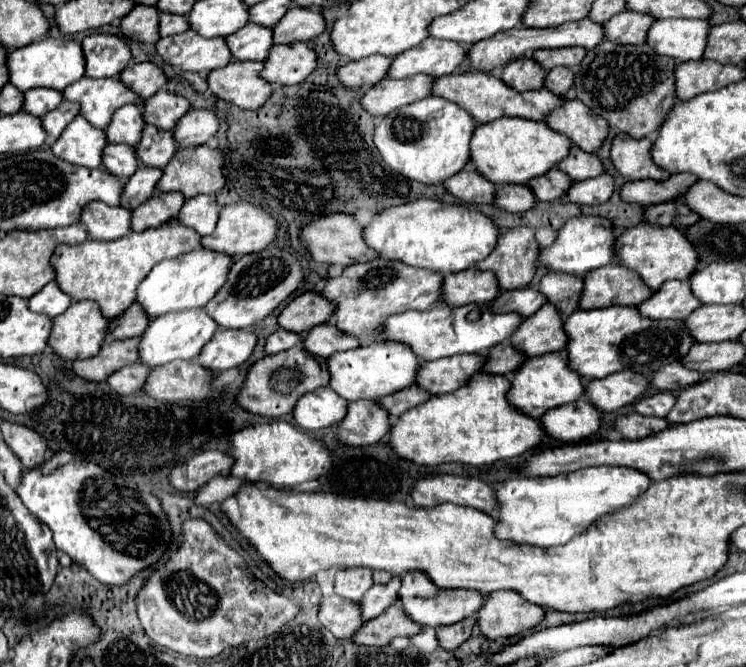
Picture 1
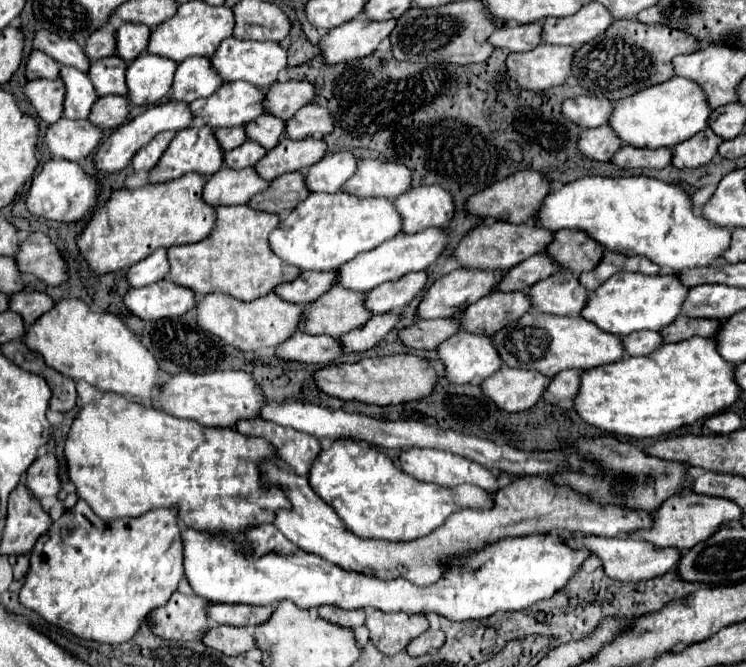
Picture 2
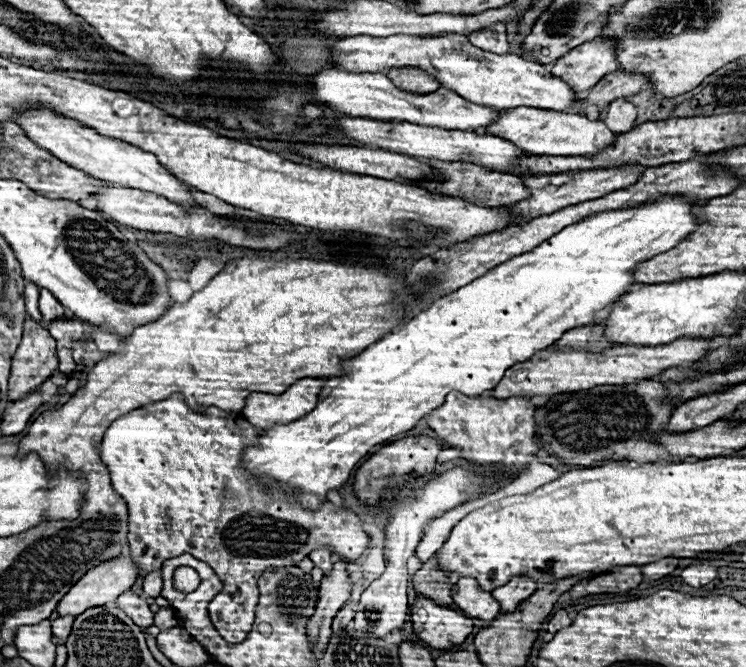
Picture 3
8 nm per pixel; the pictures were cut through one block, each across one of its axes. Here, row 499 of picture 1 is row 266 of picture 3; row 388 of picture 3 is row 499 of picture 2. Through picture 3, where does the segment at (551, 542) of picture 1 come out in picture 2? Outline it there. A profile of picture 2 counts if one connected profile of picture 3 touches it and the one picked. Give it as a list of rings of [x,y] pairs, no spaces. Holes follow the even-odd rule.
[[[342,438],[334,440],[328,450],[320,450],[310,466],[308,482],[312,490],[334,508],[344,528],[364,540],[418,540],[444,524],[458,508],[490,508],[492,504],[492,496],[478,486],[462,486],[450,492],[442,486],[414,480],[382,450]]]

